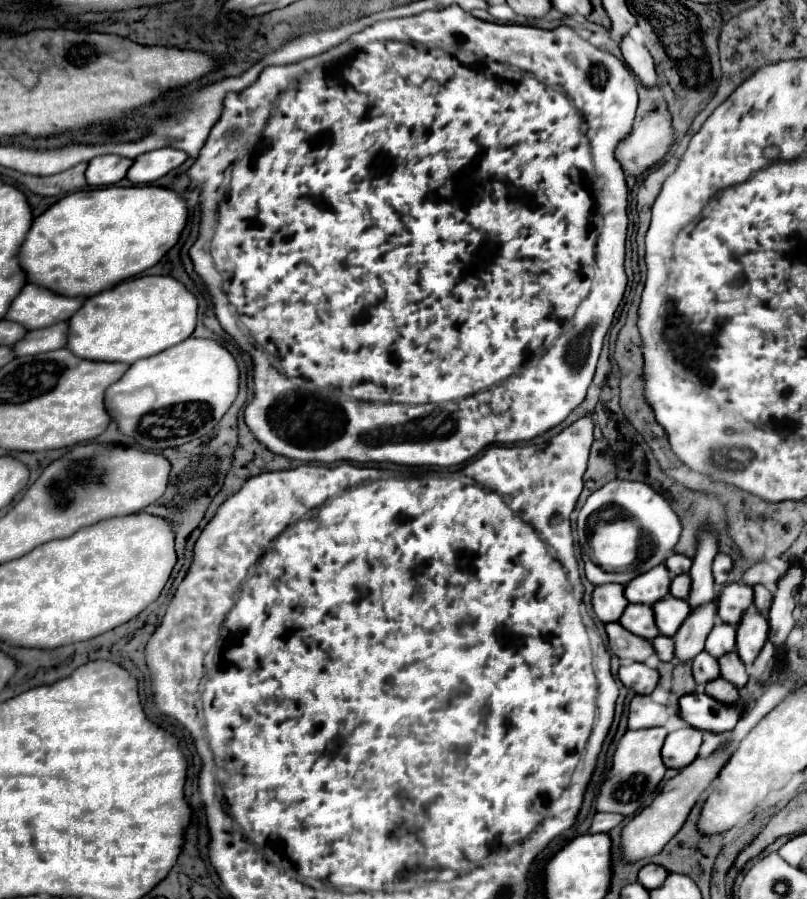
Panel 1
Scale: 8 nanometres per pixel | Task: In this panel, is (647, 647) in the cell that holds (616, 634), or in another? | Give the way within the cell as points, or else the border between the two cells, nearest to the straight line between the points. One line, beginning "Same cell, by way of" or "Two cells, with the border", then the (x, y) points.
Same cell, by way of (632, 640)

